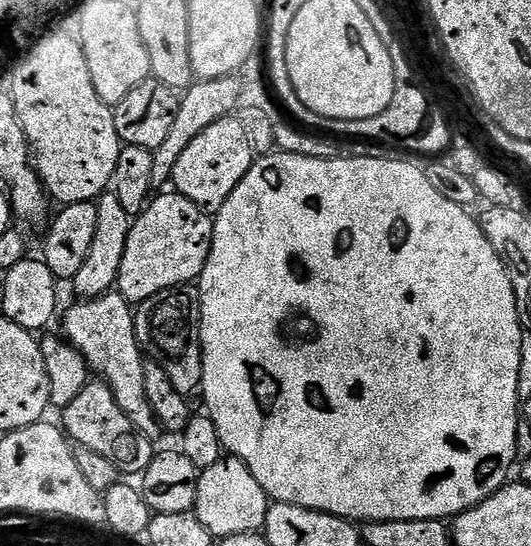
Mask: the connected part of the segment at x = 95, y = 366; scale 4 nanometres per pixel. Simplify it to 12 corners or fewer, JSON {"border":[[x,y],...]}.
{"border":[[114,290],[79,299],[61,331],[148,437],[135,309]]}

